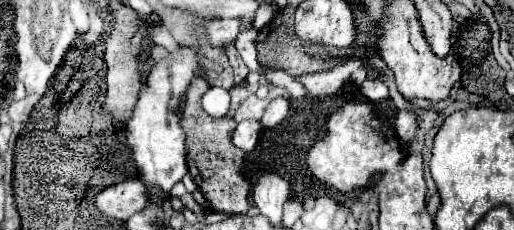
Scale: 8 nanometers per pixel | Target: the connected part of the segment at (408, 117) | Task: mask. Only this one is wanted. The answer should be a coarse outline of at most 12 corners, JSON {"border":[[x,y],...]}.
{"border":[[400,111],[396,131],[410,143],[418,129],[418,119],[410,111]]}

